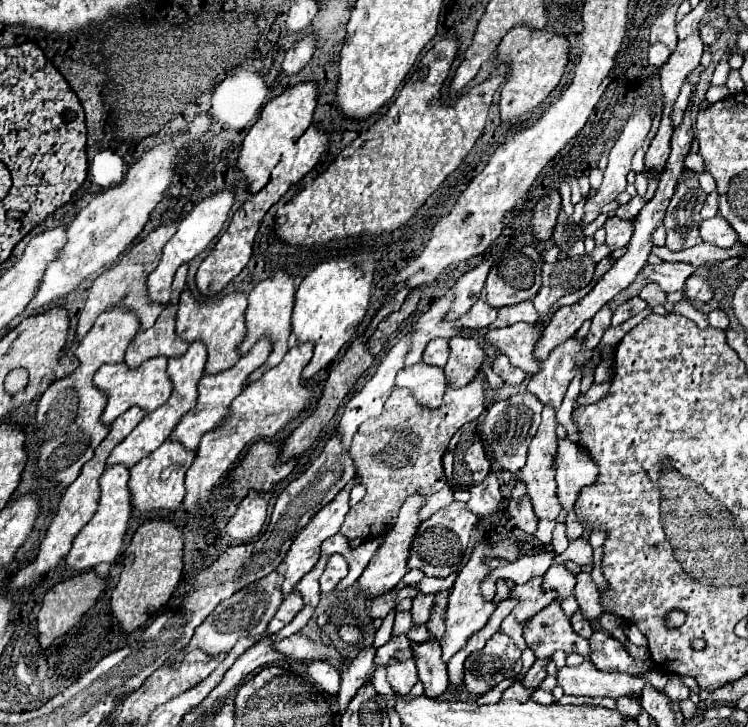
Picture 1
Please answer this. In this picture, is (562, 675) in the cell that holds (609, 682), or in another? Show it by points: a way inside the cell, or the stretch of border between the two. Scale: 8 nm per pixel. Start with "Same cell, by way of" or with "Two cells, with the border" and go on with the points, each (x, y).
Same cell, by way of (586, 675)

